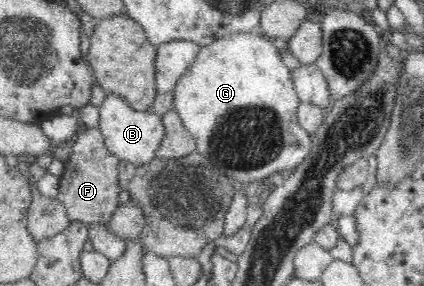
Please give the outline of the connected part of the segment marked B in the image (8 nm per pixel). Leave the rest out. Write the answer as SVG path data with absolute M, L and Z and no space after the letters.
M107 92L99 107L102 135L105 147L117 159L135 164L146 165L155 161L166 133L162 117L151 110L135 110L122 96Z

